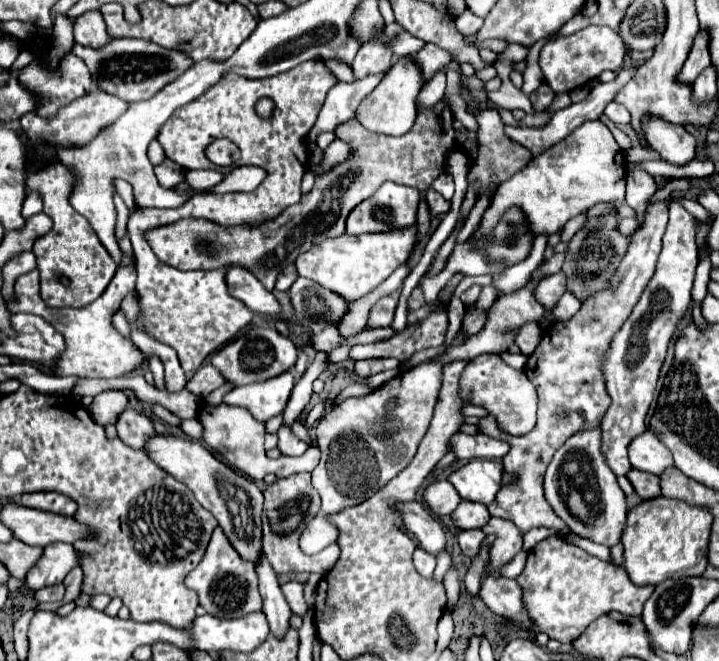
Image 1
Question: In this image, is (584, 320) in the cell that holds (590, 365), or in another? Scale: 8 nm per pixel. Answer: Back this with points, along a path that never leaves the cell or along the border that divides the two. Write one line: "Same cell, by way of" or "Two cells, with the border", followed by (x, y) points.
Same cell, by way of (582, 355), (584, 340)

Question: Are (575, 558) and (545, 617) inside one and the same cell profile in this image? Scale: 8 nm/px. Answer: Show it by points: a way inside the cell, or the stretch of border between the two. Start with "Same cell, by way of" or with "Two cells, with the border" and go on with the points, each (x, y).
Same cell, by way of (556, 585)

